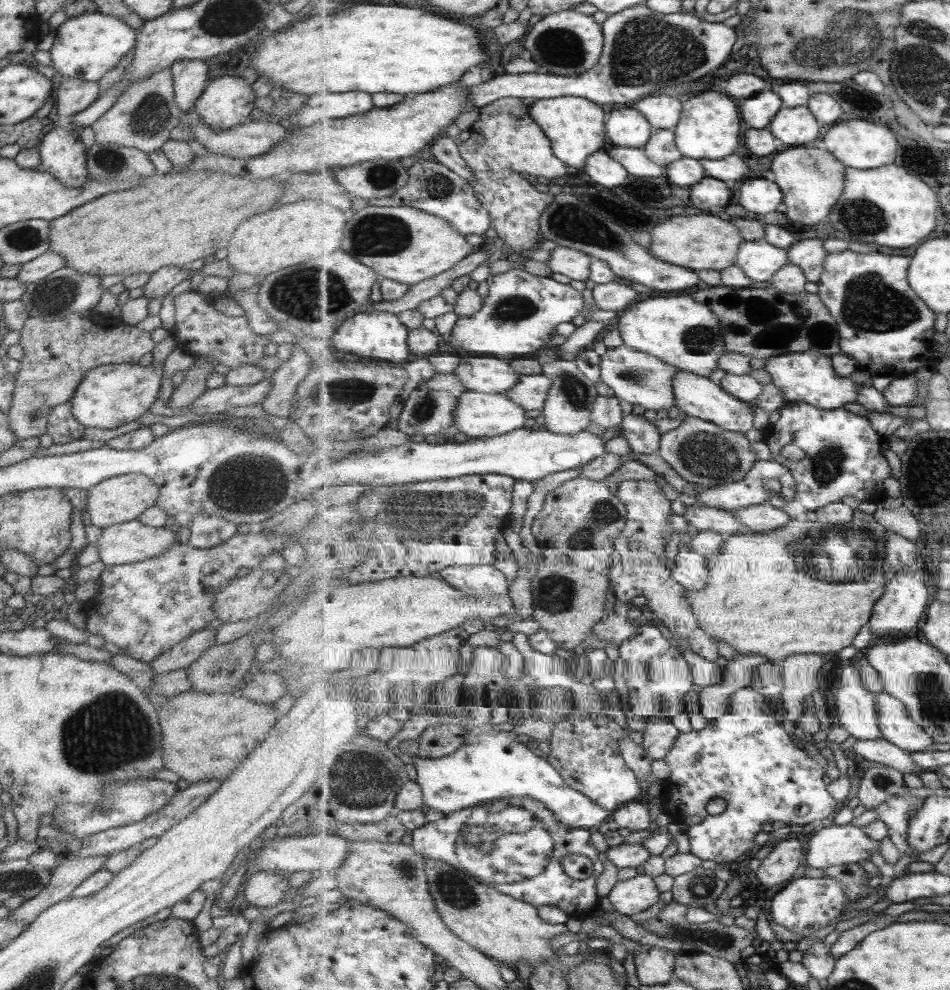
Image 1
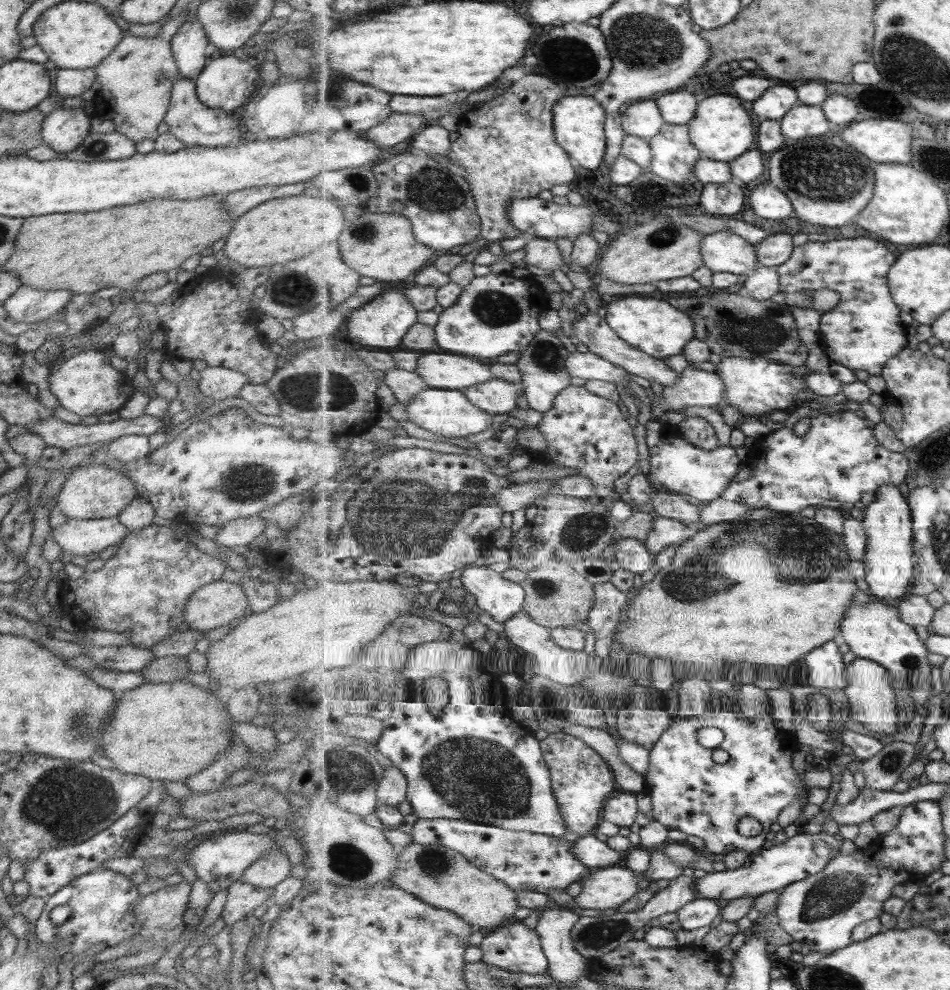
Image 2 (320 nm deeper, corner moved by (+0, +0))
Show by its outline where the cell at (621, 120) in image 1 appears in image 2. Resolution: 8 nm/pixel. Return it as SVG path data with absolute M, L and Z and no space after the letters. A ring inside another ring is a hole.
M656 98L639 101L623 112L623 130L647 140L658 136L666 124Z

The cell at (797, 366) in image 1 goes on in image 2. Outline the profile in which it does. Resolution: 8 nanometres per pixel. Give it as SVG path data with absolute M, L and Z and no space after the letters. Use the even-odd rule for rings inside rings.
M723 357L716 366L716 375L721 376L723 382L726 384L726 391L724 392L724 402L728 402L731 406L736 406L745 418L758 418L761 414L782 410L789 412L794 408L793 396L799 392L801 388L808 388L806 386L806 375L801 377L793 377L792 371L787 371L787 365L783 365L778 361L773 361L765 358L745 359L740 357Z

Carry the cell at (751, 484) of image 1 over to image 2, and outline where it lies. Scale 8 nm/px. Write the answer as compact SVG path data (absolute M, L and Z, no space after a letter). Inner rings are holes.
M653 418L645 427L651 464L647 475L656 490L661 490L662 486L673 493L687 494L709 503L723 496L731 484L729 479L733 478L743 465L732 446L719 445L714 451L699 448L691 444L691 441L685 440L676 425L669 425Z

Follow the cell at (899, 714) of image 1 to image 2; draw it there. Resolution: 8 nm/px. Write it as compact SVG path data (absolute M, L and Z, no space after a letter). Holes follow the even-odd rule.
M857 657L847 667L849 686L844 690L848 698L850 716L867 729L885 734L896 734L898 728L898 708L895 687L890 681L887 668L871 659Z

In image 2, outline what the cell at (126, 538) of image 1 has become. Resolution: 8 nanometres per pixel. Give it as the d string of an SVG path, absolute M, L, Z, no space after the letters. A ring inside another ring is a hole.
M112 516L89 520L67 519L50 533L63 551L60 561L66 565L73 557L99 553L108 546L117 546L129 531L116 516Z

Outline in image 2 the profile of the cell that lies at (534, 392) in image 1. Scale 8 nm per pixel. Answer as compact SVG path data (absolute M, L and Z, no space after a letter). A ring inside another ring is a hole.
M493 378L462 390L477 408L491 414L507 414L517 407L517 396L524 395L522 383L507 382L502 378Z

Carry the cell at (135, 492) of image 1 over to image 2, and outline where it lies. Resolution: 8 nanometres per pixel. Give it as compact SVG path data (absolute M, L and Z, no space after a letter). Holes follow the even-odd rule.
M92 462L75 467L70 475L66 476L54 498L54 506L67 519L100 519L116 516L135 496L137 487L130 478L119 471L106 468L105 465Z

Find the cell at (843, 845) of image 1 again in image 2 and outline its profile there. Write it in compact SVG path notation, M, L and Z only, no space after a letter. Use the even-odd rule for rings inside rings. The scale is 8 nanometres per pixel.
M801 832L794 837L779 844L773 844L768 849L762 850L748 867L738 869L725 869L724 871L713 871L704 877L698 878L696 891L699 897L713 900L731 901L742 898L759 898L765 892L780 892L786 886L805 880L818 872L821 872L836 856L841 855L839 851L841 841L833 838L826 832L819 834L806 834Z

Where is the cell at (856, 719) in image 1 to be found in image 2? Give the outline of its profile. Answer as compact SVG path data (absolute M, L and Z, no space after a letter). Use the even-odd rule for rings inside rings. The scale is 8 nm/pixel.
M836 639L814 648L804 656L809 685L815 688L845 690L849 686L848 665L843 662Z

